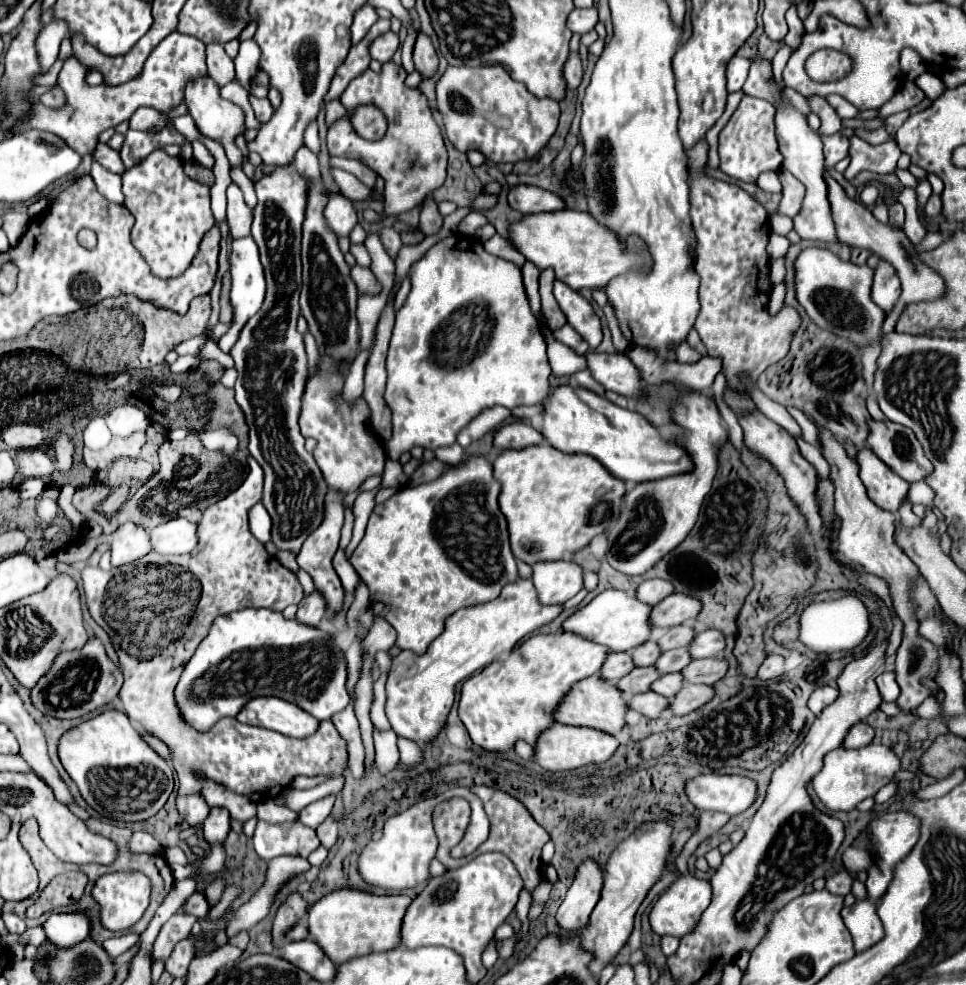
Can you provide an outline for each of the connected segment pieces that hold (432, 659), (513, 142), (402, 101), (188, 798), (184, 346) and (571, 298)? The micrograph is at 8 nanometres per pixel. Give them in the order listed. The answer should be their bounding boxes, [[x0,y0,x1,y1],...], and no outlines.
[[385,577,563,743],[437,67,559,163],[327,61,447,224],[177,795,209,825],[173,337,207,355],[553,281,601,349]]

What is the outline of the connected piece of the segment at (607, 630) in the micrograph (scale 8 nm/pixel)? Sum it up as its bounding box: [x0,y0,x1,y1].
[561,589,651,651]

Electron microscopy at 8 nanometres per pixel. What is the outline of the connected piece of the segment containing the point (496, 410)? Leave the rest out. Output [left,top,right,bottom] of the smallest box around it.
[457,407,509,447]

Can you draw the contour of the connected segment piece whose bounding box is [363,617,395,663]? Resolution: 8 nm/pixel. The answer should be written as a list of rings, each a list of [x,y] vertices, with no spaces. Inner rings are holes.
[[[375,617],[375,623],[363,641],[363,653],[367,653],[367,657],[371,655],[375,663],[375,655],[379,651],[389,651],[393,645],[395,645],[395,629],[381,617]]]

